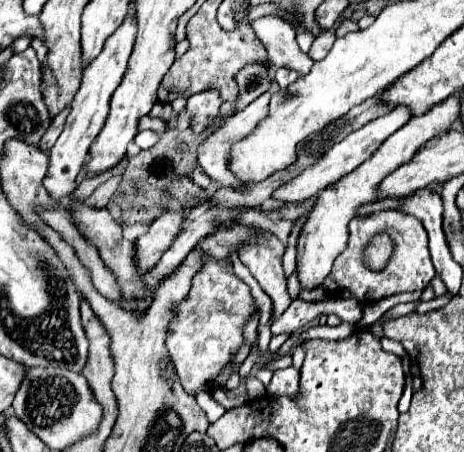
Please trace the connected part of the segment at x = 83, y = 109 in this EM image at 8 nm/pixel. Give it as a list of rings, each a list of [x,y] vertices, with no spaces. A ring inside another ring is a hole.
[[[126,16],[122,20],[122,26],[118,26],[118,30],[106,40],[102,54],[98,54],[98,58],[94,58],[94,62],[90,62],[90,66],[84,68],[84,80],[72,100],[72,112],[66,118],[66,126],[50,150],[50,166],[48,166],[48,174],[44,178],[46,190],[56,200],[72,194],[76,188],[76,176],[86,162],[88,148],[94,142],[94,138],[98,136],[98,132],[102,130],[104,120],[108,116],[110,98],[126,72],[128,58],[132,54],[132,46],[134,46],[134,38],[136,38],[136,30],[138,30],[138,24],[134,22],[134,16]]]

